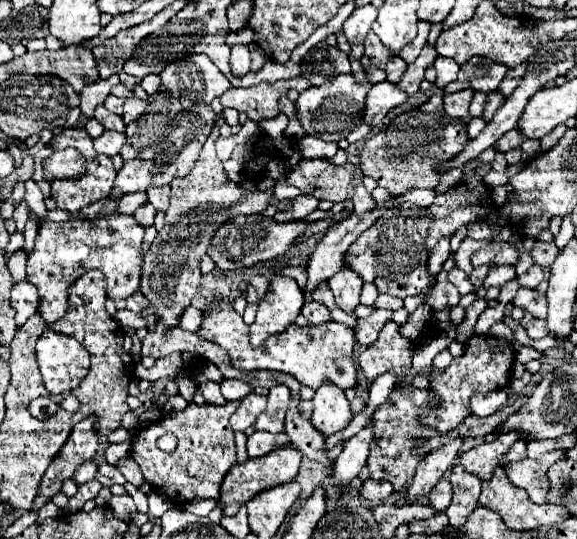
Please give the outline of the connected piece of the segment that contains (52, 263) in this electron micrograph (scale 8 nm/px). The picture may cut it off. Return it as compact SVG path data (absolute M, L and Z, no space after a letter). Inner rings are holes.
M108 214L96 220L46 222L38 228L36 246L28 256L26 278L38 288L40 312L46 322L56 322L66 312L68 286L90 268L104 272L110 298L128 298L140 286L142 270L142 238L144 228L128 214Z

